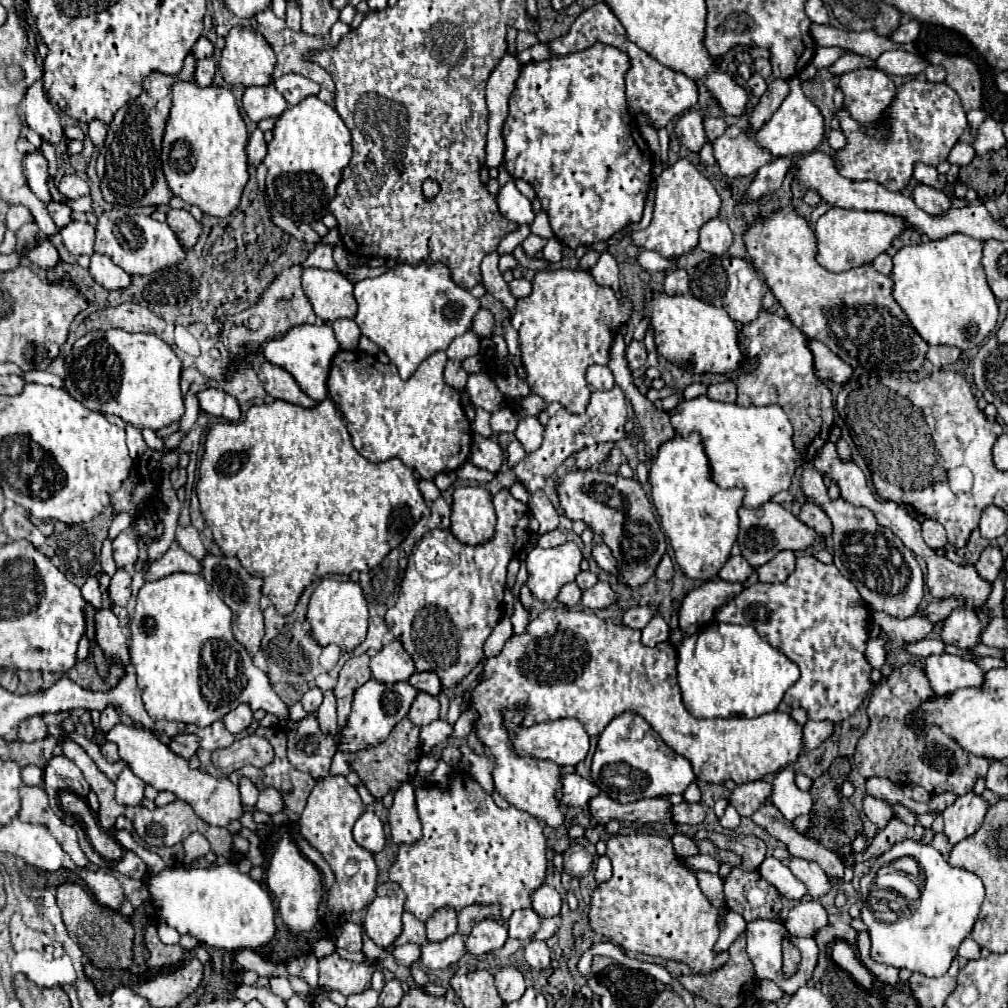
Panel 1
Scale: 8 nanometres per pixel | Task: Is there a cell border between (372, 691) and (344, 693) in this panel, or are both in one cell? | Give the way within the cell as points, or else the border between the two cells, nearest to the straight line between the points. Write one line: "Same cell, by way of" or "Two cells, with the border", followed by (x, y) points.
Two cells, with the border (338, 745), (342, 742), (343, 732), (348, 724), (348, 717), (352, 712), (356, 689), (365, 685), (366, 681), (372, 678)

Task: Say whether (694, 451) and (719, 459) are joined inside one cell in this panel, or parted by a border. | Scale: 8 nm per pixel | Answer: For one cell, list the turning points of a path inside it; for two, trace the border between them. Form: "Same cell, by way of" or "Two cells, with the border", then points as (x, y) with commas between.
Two cells, with the border (677, 434), (683, 436), (693, 432), (700, 434), (702, 445), (704, 445), (706, 455), (710, 460), (714, 481), (723, 487)

